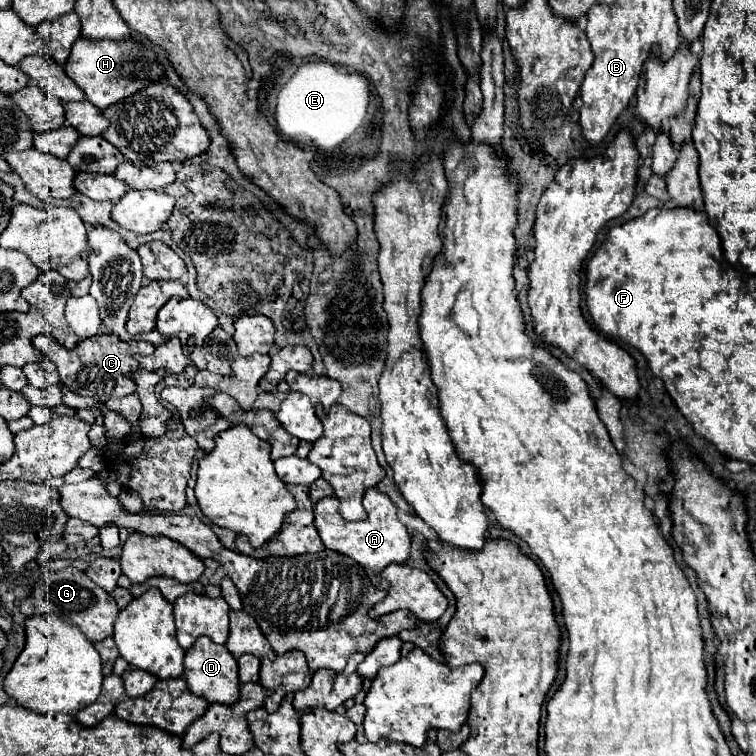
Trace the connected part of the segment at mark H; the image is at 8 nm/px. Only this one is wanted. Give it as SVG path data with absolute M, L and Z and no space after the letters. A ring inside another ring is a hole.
M79 37L65 63L65 73L83 89L85 99L101 111L151 83L163 81L163 65L157 61L155 45L135 37L127 41L83 41Z

